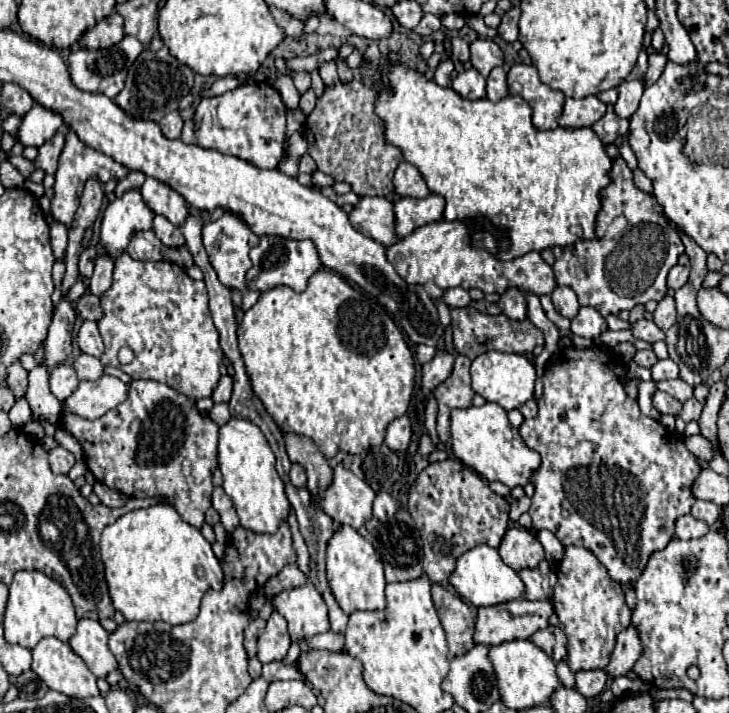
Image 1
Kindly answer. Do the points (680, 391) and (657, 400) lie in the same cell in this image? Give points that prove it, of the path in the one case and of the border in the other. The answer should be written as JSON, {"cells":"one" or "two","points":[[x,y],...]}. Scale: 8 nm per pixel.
{"cells":"two","points":[[657,389],[667,392],[668,394],[670,394],[670,396],[673,396],[676,400],[679,400],[681,403],[683,403]]}

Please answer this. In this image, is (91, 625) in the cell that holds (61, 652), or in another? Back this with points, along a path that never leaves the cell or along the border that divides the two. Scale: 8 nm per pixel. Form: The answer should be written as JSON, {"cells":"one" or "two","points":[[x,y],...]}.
{"cells":"two","points":[[68,643],[70,648],[84,660],[90,672],[97,676],[97,679]]}

